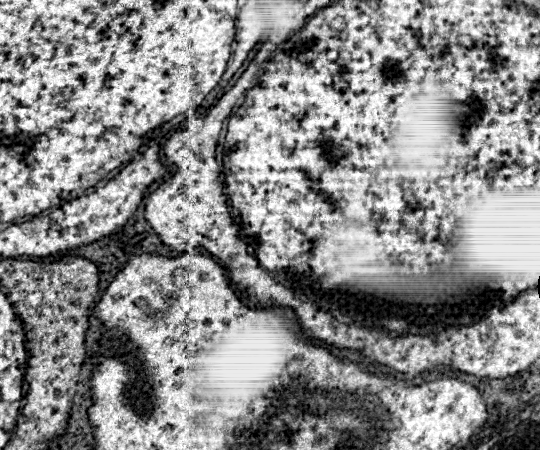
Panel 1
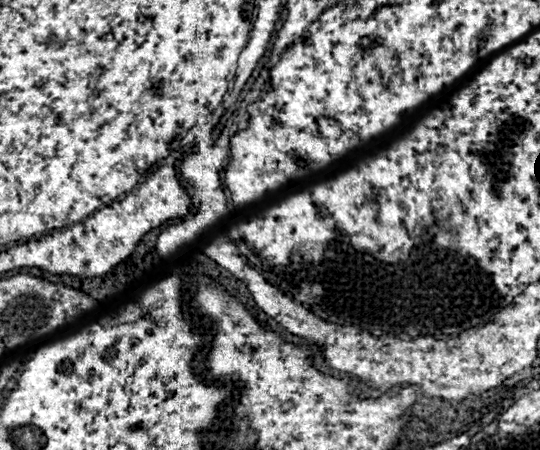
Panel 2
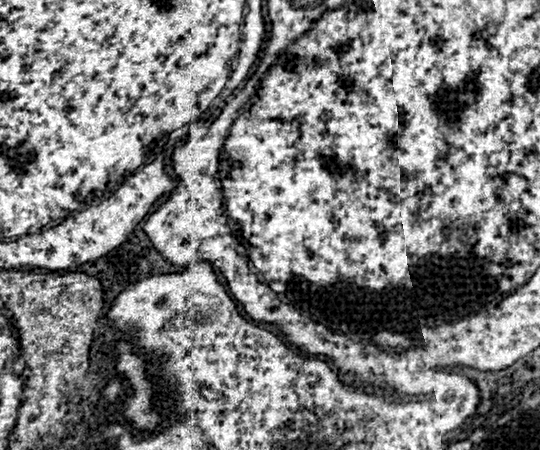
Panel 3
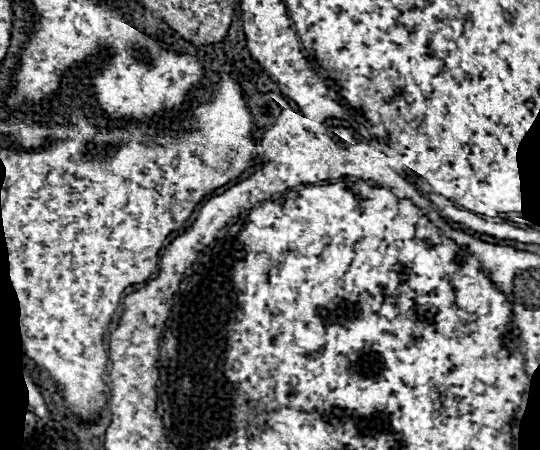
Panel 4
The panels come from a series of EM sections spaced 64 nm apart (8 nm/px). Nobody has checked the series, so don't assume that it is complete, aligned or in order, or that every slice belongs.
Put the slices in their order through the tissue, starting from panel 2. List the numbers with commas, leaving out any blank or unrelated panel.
2, 4, 3, 1

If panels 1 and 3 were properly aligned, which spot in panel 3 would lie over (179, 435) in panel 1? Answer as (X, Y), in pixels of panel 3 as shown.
(181, 447)

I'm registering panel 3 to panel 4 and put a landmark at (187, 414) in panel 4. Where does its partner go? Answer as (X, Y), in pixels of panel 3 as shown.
(458, 295)

